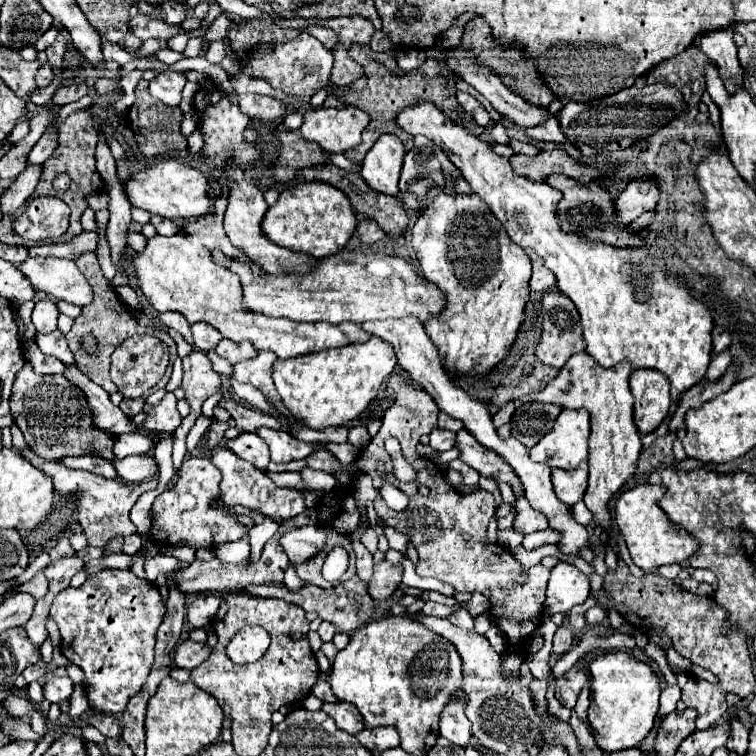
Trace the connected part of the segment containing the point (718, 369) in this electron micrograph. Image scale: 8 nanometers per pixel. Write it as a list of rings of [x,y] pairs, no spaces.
[[[729,351],[719,353],[719,355],[713,355],[705,379],[707,379],[707,381],[719,381],[719,379],[725,375],[725,371],[727,371],[729,365],[731,365],[731,355],[729,355]]]

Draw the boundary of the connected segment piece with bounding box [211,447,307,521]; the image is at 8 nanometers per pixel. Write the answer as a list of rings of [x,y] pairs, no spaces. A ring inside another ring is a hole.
[[[217,447],[213,451],[213,455],[211,455],[211,463],[215,463],[215,467],[223,475],[223,479],[221,479],[221,499],[223,499],[223,503],[227,503],[227,505],[243,505],[243,507],[249,507],[249,509],[257,509],[257,511],[261,511],[263,515],[267,515],[267,517],[271,517],[275,521],[291,519],[291,517],[301,515],[303,511],[307,511],[303,491],[275,487],[265,475],[259,477],[259,469],[257,467],[253,467],[245,459],[239,459],[227,447]]]

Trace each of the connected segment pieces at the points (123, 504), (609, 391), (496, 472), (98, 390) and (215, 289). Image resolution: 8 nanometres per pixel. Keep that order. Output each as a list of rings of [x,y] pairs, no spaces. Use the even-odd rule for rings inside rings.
[[[29,449],[19,451],[19,455],[23,455],[31,465],[35,465],[37,469],[41,469],[45,475],[53,477],[55,489],[59,495],[71,495],[75,497],[77,503],[77,513],[79,513],[79,523],[83,527],[83,533],[89,541],[91,547],[103,547],[107,543],[107,539],[115,537],[115,535],[131,535],[135,533],[135,525],[129,519],[129,511],[135,505],[135,501],[139,499],[141,493],[155,489],[157,487],[157,479],[145,481],[145,483],[137,483],[137,485],[125,485],[121,481],[115,479],[105,479],[99,475],[93,475],[89,471],[81,471],[81,469],[69,469],[63,467],[61,461],[47,461],[47,459],[39,459],[39,455],[31,453]]]
[[[585,351],[573,355],[561,369],[561,373],[545,387],[525,397],[526,402],[552,403],[559,407],[585,407],[591,415],[591,437],[589,437],[589,487],[585,491],[585,505],[593,513],[595,523],[609,531],[611,511],[609,501],[633,479],[637,461],[643,449],[639,431],[633,423],[633,395],[629,391],[629,363],[617,363],[615,367],[603,369]]]
[[[461,429],[461,431],[457,433],[455,447],[459,449],[459,459],[461,459],[463,463],[467,463],[469,467],[477,469],[477,471],[479,471],[481,475],[485,475],[485,477],[491,477],[491,475],[493,475],[493,477],[509,483],[517,497],[523,495],[521,481],[519,481],[519,477],[515,475],[515,471],[511,469],[511,465],[507,465],[501,455],[495,455],[493,451],[489,451],[487,447],[483,447],[477,439],[473,439],[467,429]]]
[[[65,367],[63,375],[87,395],[87,401],[89,401],[89,405],[93,409],[93,423],[97,423],[99,429],[109,431],[113,435],[145,433],[145,435],[149,435],[153,439],[153,445],[161,443],[163,439],[173,439],[173,433],[151,431],[151,429],[139,427],[135,421],[131,421],[119,407],[115,407],[111,403],[109,393],[101,385],[95,385],[91,379],[87,379],[87,375],[83,375],[83,371],[79,371],[77,367]]]
[[[223,197],[215,199],[213,213],[207,213],[195,221],[189,221],[179,233],[171,237],[153,237],[147,239],[143,253],[133,255],[133,263],[139,277],[139,287],[151,305],[159,311],[179,311],[187,317],[189,323],[203,321],[213,325],[223,337],[231,341],[251,341],[261,351],[273,351],[279,359],[299,357],[307,353],[317,353],[331,347],[343,347],[355,341],[367,341],[369,333],[351,321],[339,325],[331,323],[295,323],[287,317],[267,317],[263,313],[253,313],[243,307],[243,287],[239,275],[219,267],[211,259],[211,251],[223,251],[229,259],[241,259],[247,263],[255,277],[263,277],[265,271],[257,267],[255,261],[235,247],[223,229],[223,213],[227,201]]]

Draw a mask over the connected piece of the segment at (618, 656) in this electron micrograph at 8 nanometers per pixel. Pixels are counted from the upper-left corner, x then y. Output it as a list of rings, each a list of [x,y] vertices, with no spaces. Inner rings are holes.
[[[613,651],[597,655],[591,665],[591,707],[589,723],[597,731],[597,745],[605,751],[619,751],[635,747],[653,729],[659,711],[661,679],[649,663],[635,659],[627,651]]]

